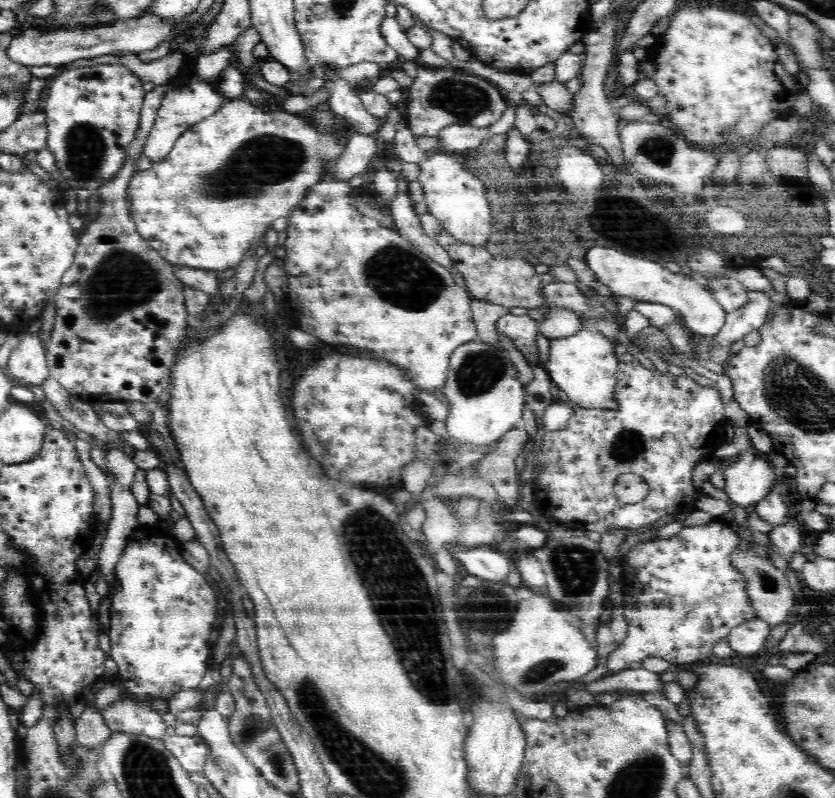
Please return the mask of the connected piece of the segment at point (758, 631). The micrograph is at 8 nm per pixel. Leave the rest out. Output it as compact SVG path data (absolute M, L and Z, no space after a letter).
M755 615L750 620L740 622L734 626L727 636L730 648L738 654L752 654L763 648L763 644L770 634L772 624Z

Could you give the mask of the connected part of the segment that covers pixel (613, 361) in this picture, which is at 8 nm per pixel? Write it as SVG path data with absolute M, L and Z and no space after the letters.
M584 329L576 336L552 342L546 371L575 408L584 410L613 410L617 407L615 398L617 364L617 343L606 338L596 329Z

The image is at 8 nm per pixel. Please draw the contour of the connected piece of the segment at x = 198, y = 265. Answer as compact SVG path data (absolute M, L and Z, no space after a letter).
M244 97L225 100L220 104L220 108L202 120L194 122L188 126L174 142L172 150L168 152L166 158L160 162L150 163L151 168L145 171L137 170L131 176L129 188L127 189L130 200L131 215L136 223L138 232L148 241L148 244L160 253L162 257L173 266L178 268L192 268L193 270L206 270L216 274L234 268L242 263L244 254L252 250L252 241L256 238L261 239L265 232L271 228L271 223L276 218L285 216L303 200L307 191L315 184L318 184L328 172L340 155L346 150L350 138L351 130L324 130L314 126L311 122L306 122L300 115L292 114L285 110L264 111L252 105L250 100Z

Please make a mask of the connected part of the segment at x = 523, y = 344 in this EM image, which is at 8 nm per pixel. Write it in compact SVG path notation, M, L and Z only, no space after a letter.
M505 314L498 319L496 324L497 334L506 336L512 346L516 346L518 352L526 358L530 366L538 365L540 353L536 340L539 335L539 323L530 315Z

